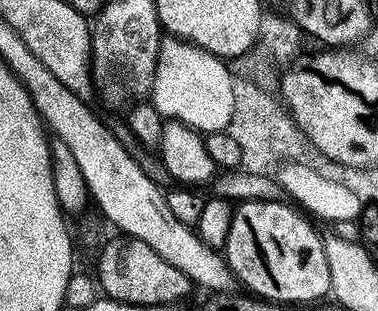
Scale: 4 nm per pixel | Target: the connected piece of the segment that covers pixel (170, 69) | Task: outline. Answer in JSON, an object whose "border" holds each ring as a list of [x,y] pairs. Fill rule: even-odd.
{"border":[[[168,36],[160,43],[149,100],[167,121],[180,121],[204,135],[224,132],[233,119],[236,82],[227,65],[224,58],[214,57],[190,41]]]}

